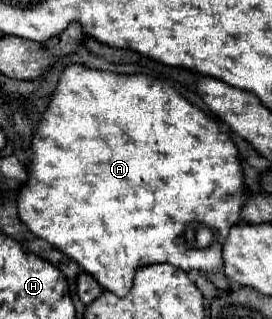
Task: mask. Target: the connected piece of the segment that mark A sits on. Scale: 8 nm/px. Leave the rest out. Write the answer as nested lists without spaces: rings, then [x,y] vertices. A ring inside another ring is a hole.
[[[69,65],[65,67],[59,85],[51,97],[51,103],[47,111],[43,113],[43,119],[33,135],[33,161],[29,165],[29,179],[23,185],[17,207],[19,207],[19,217],[21,221],[33,231],[37,237],[49,241],[55,245],[59,251],[67,253],[73,261],[79,263],[83,271],[93,275],[105,291],[111,291],[119,297],[127,295],[133,283],[133,275],[139,267],[155,265],[155,263],[169,263],[175,265],[177,269],[183,271],[219,271],[223,269],[223,259],[221,259],[221,247],[225,243],[225,237],[233,225],[241,223],[241,209],[247,201],[247,185],[245,185],[245,173],[241,167],[239,159],[239,149],[233,143],[233,139],[219,129],[219,123],[211,119],[207,113],[191,105],[179,91],[169,87],[165,81],[153,79],[149,75],[119,75],[119,73],[109,73],[109,71],[97,71],[97,69],[87,69],[83,65]],[[207,227],[213,231],[213,241],[207,247],[201,247],[197,243],[197,229]]]

